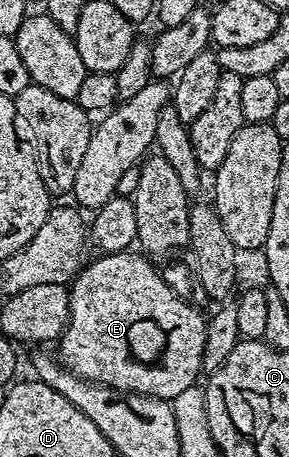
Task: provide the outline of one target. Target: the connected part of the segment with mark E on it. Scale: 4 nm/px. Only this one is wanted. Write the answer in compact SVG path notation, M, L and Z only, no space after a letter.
M133 253L101 254L73 278L71 316L59 339L59 361L88 382L171 400L202 377L207 318L167 286L162 271L144 253Z

